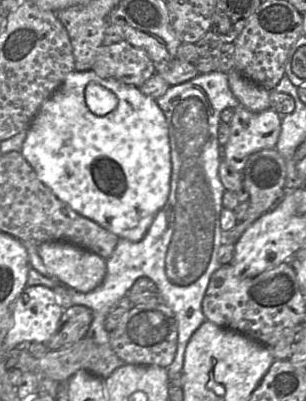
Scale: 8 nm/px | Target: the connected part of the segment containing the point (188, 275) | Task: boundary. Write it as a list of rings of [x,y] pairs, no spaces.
[[[218,71],[199,74],[187,82],[171,86],[155,101],[164,113],[168,125],[172,172],[168,200],[156,214],[145,237],[139,242],[120,238],[114,252],[106,259],[103,282],[87,293],[79,292],[52,278],[53,275],[38,255],[38,246],[23,243],[28,251],[30,267],[50,278],[53,287],[61,284],[69,292],[74,305],[91,309],[92,322],[86,336],[99,348],[105,364],[105,373],[100,376],[103,380],[124,364],[109,344],[105,319],[119,303],[127,302],[129,289],[140,277],[150,278],[157,285],[163,303],[175,314],[178,346],[173,362],[167,367],[169,380],[182,373],[186,347],[194,332],[206,320],[202,301],[210,278],[222,266],[218,261],[218,250],[222,245],[220,215],[226,189],[219,178],[221,158],[218,128],[222,111],[227,108],[235,109],[240,103],[228,86],[227,73]]]

